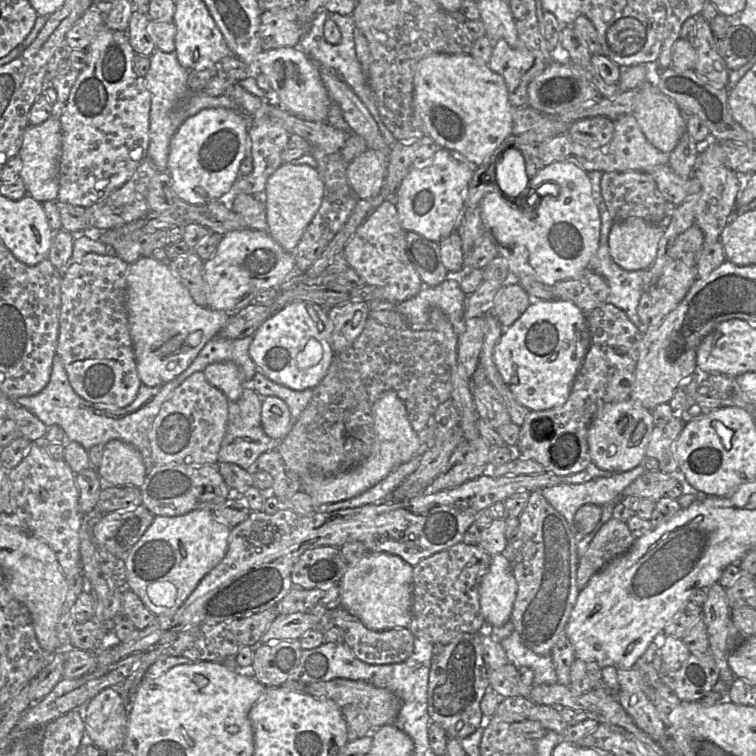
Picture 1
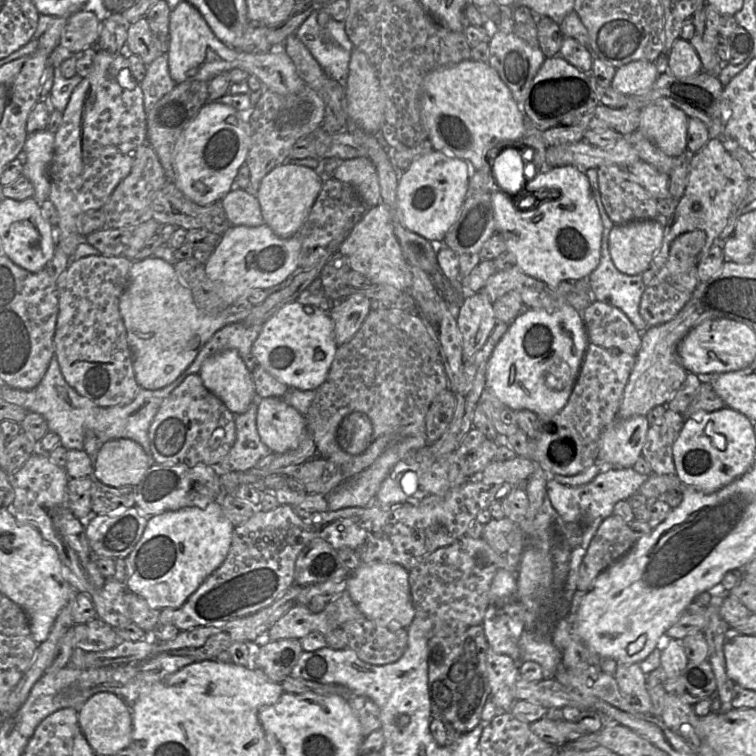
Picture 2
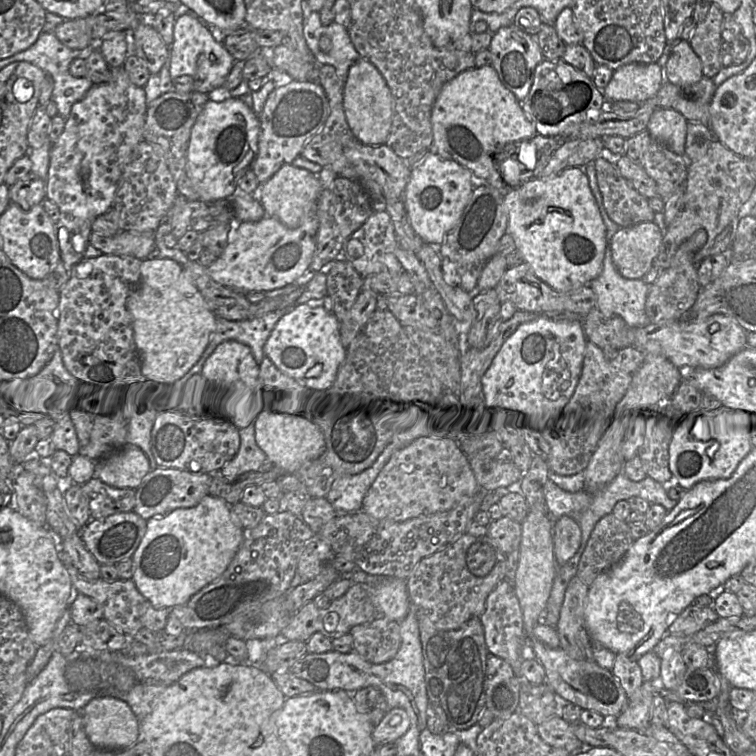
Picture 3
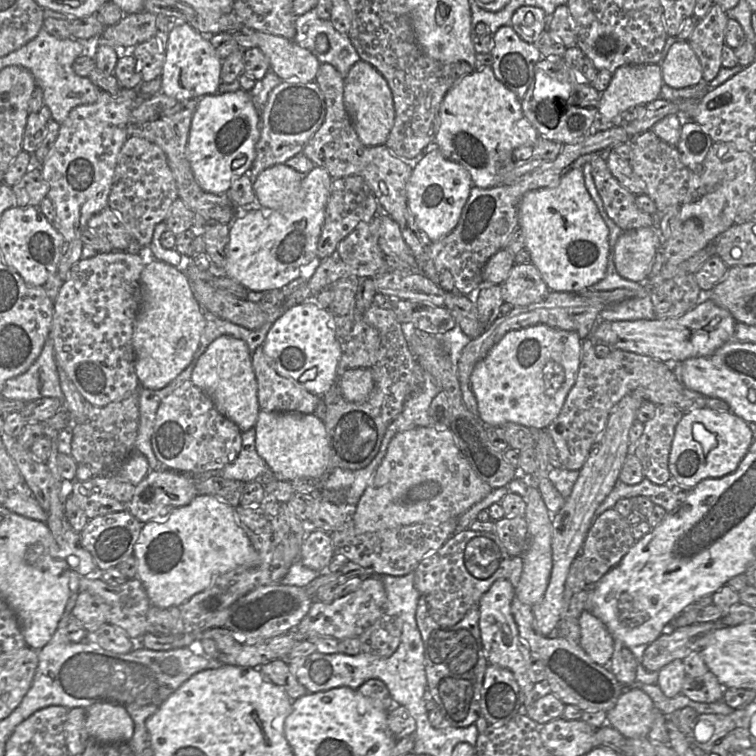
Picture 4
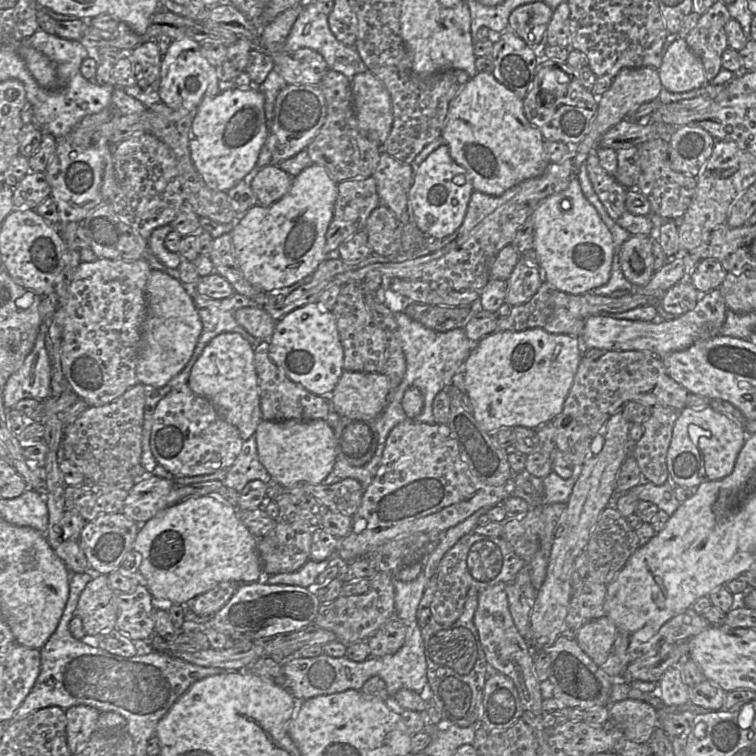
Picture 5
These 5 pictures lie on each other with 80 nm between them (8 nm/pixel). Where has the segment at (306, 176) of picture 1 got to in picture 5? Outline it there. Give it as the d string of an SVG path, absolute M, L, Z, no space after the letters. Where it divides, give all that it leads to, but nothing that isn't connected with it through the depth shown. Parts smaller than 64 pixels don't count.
M269 165L261 168L249 179L249 184L262 206L270 206L281 199L291 188L293 177L278 167Z

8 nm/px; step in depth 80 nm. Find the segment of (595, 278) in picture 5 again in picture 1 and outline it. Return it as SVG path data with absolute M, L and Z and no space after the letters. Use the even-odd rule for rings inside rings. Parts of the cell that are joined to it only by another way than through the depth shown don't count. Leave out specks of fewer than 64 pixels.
M554 162L550 165L543 166L529 180L529 184L527 188L523 191L523 193L521 189L518 191L512 190L512 195L505 195L499 189L489 192L483 197L480 203L480 210L481 210L482 220L486 229L486 233L491 237L492 241L496 245L498 250L498 255L506 259L510 274L514 275L518 279L522 279L524 277L532 277L536 281L552 287L559 281L573 279L575 277L578 277L581 273L583 273L583 271L589 270L587 268L589 266L590 260L596 253L599 245L601 220L597 203L592 195L592 185L590 178L588 176L588 173L579 165L573 163L565 163L565 162ZM544 183L556 184L559 188L558 195L556 196L538 195L537 189Z

